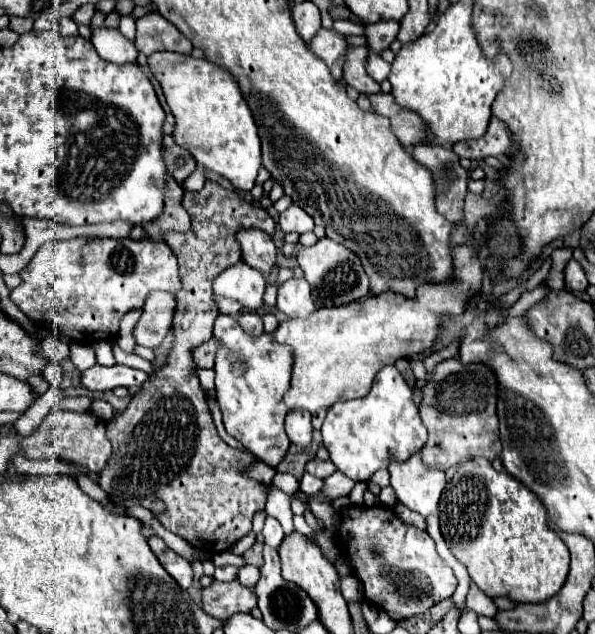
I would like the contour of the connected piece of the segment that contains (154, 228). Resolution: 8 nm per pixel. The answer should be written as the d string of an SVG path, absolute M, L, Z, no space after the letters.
M168 177L168 185L166 185L166 207L164 213L160 215L160 219L144 225L148 237L152 239L162 239L164 233L186 233L190 229L190 215L188 211L184 211L182 207L182 195L184 189L180 185L176 185L176 181L172 181L172 177Z

